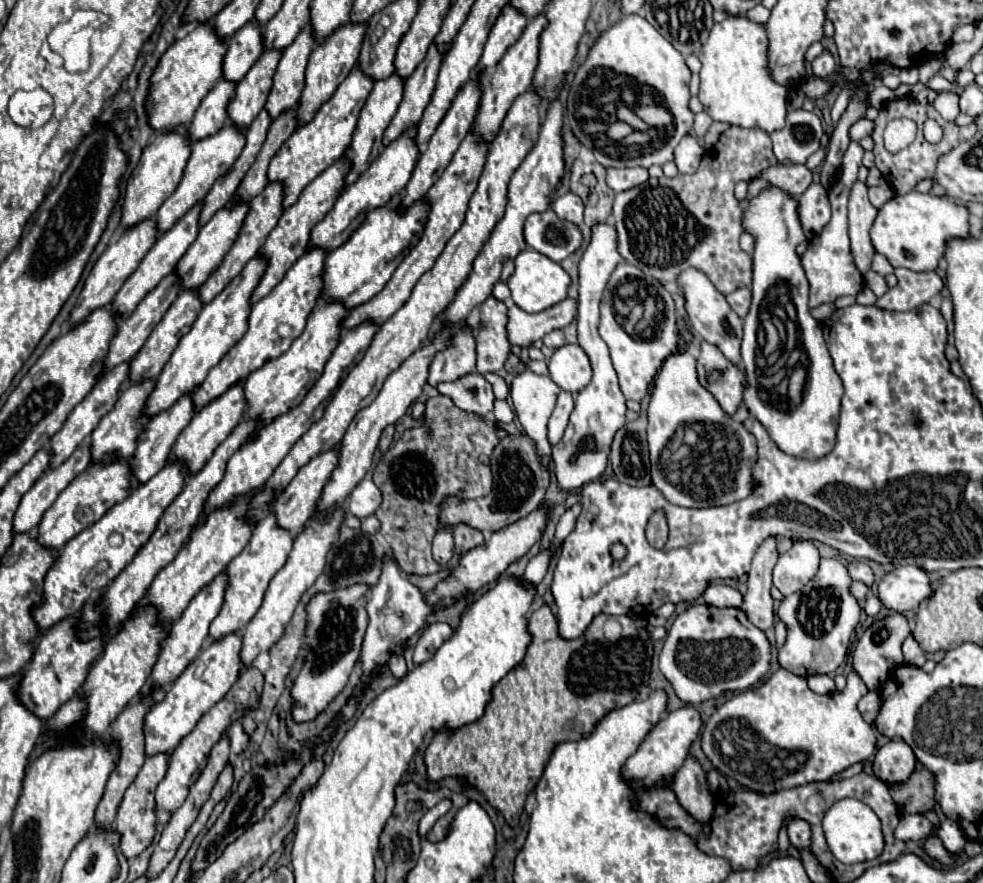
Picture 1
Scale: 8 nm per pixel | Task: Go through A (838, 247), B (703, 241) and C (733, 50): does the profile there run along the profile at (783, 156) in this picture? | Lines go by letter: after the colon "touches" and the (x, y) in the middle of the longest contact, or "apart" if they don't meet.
A: apart
B: touches (773, 151)
C: touches (783, 125)

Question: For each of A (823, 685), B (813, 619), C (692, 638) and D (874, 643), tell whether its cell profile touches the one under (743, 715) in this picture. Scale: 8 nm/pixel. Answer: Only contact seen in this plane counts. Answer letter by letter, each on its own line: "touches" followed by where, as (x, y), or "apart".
A: touches (815, 691)
B: touches (793, 672)
C: touches (748, 689)
D: touches (860, 678)

